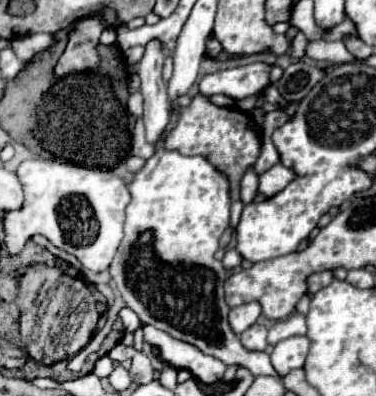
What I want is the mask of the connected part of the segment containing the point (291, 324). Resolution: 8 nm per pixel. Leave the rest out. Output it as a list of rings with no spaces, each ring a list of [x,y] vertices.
[[[292,313],[290,317],[276,321],[270,329],[268,329],[268,343],[276,345],[282,339],[294,337],[294,335],[306,335],[306,319],[300,313]]]

